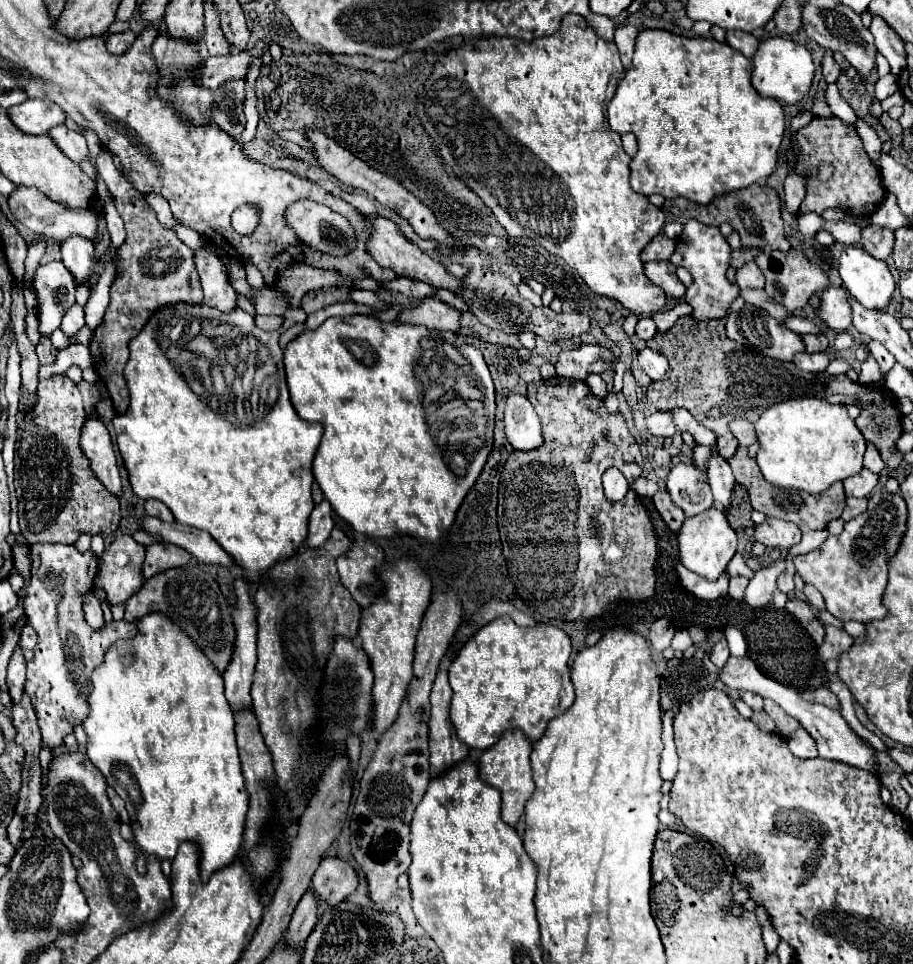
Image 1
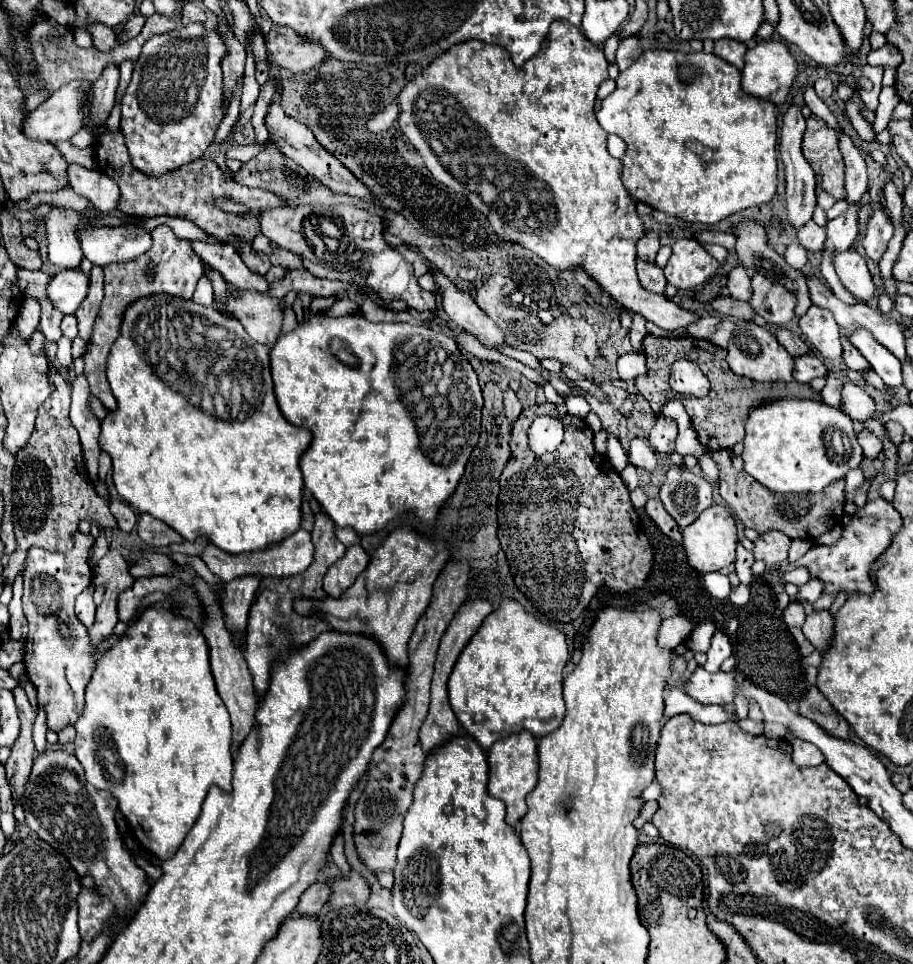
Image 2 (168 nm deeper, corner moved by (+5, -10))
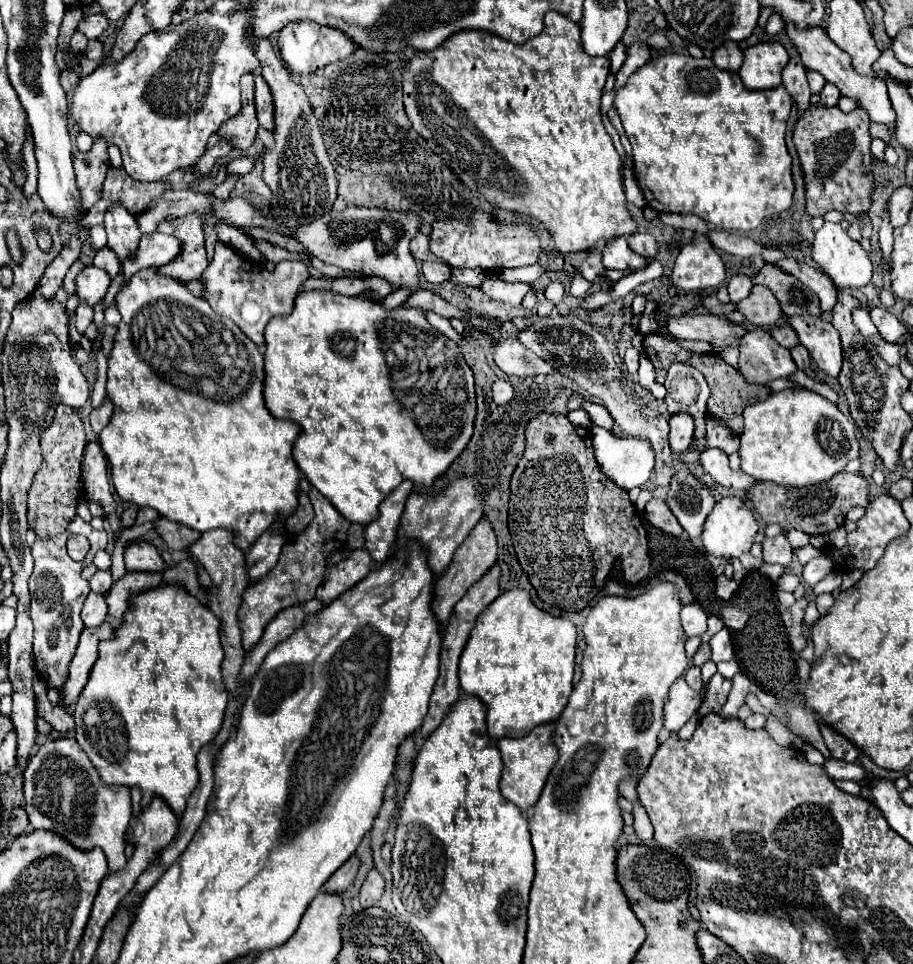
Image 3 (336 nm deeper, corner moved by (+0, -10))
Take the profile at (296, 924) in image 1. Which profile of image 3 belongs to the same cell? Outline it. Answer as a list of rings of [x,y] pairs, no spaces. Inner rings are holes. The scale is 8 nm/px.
[[[352,855],[352,857],[326,881],[326,885],[324,885],[322,889],[334,891],[334,893],[342,893],[342,891],[354,881],[354,877],[356,877],[356,873],[358,873],[358,867],[360,867],[360,857],[358,857],[358,855]]]

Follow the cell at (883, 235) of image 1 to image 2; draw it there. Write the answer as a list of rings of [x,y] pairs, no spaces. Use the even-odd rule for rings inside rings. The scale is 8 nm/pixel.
[[[879,209],[867,223],[867,231],[861,239],[861,247],[865,249],[867,257],[873,259],[875,263],[881,261],[881,255],[887,249],[889,239],[893,237],[893,223],[883,215],[883,211]]]

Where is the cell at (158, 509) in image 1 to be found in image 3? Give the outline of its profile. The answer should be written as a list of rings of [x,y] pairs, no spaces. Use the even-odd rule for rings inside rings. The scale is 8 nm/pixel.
[[[160,517],[156,521],[156,531],[164,539],[164,543],[168,545],[168,549],[174,549],[174,551],[182,551],[182,549],[190,547],[202,535],[196,529],[188,529],[186,525],[180,525],[176,521],[168,521],[164,517]]]

